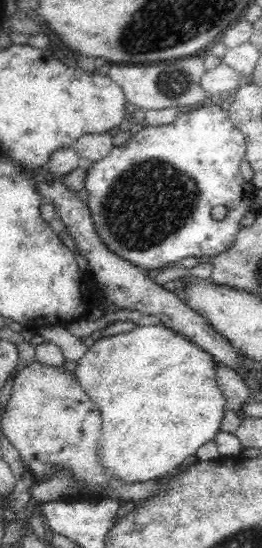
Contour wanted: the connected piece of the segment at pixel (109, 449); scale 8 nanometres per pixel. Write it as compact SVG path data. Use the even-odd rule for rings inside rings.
M158 320L140 322L131 331L97 340L78 361L77 382L101 410L100 459L125 484L157 479L173 471L199 447L215 440L226 413L226 400L219 390L218 364L198 345L165 327Z

